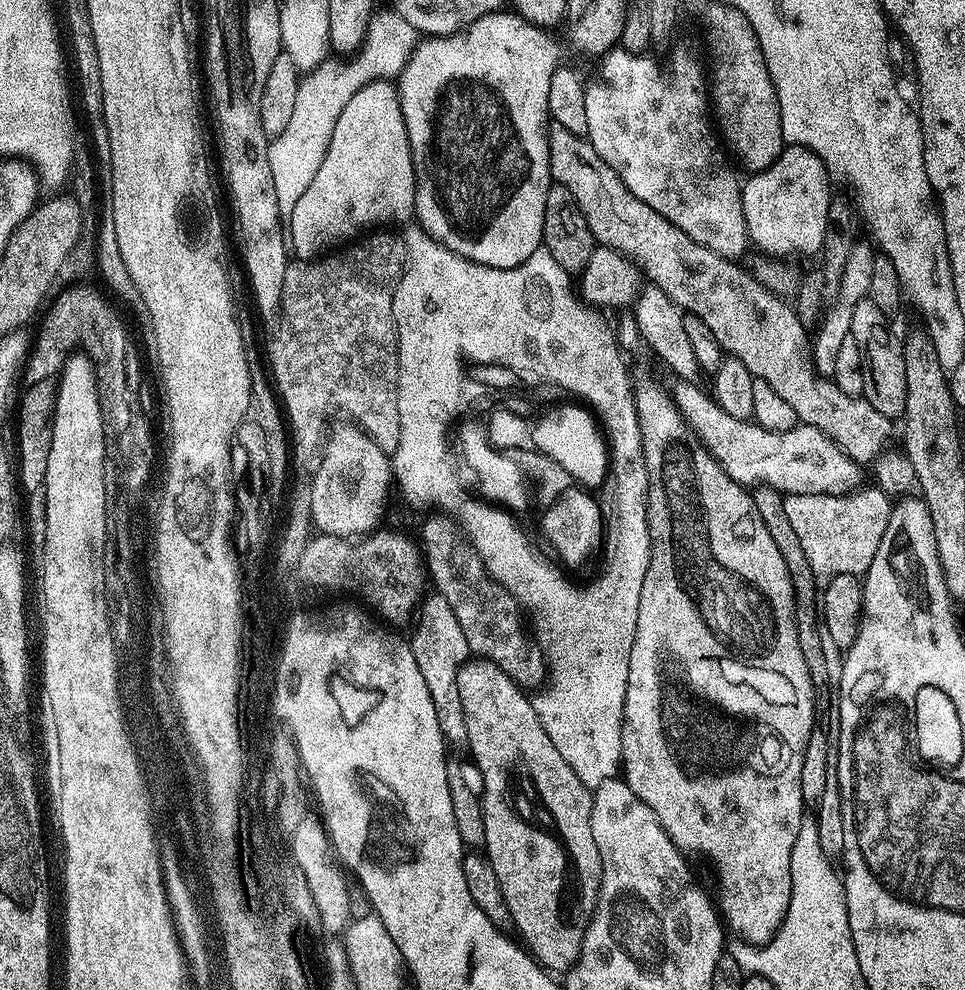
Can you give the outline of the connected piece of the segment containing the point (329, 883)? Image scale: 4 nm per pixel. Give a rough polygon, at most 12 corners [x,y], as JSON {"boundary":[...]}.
{"boundary":[[308,814],[290,835],[319,927],[343,933],[350,880]]}

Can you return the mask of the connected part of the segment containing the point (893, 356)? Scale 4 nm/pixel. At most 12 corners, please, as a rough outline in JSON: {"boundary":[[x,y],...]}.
{"boundary":[[870,299],[852,308],[864,399],[906,410],[904,344]]}

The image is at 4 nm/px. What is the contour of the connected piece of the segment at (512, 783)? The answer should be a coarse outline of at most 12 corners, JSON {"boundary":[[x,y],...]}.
{"boundary":[[458,674],[490,866],[533,960],[596,913],[592,792],[529,693]]}

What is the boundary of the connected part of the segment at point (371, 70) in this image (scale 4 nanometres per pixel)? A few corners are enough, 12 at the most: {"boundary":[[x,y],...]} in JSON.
{"boundary":[[377,11],[364,47],[297,83],[294,111],[268,146],[278,210],[306,194],[346,102],[399,77],[418,33]]}

